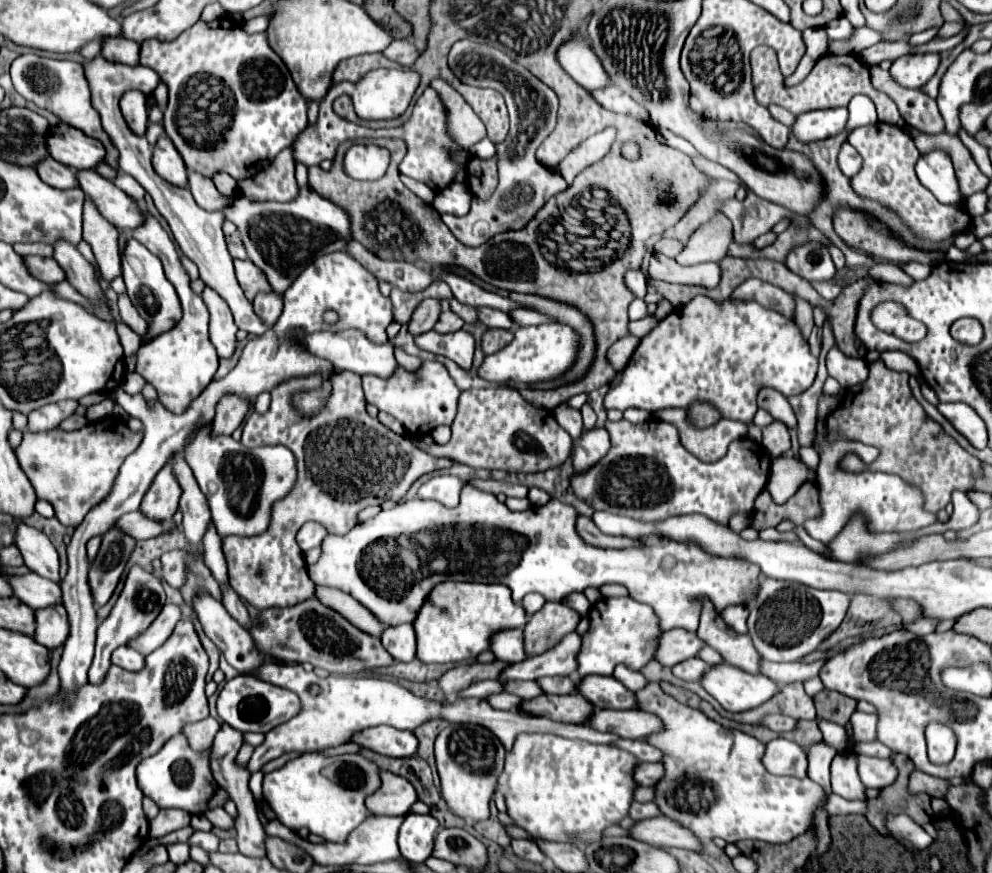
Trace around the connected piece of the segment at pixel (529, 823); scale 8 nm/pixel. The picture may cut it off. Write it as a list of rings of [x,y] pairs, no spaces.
[[[518,734],[512,750],[506,754],[506,764],[498,776],[498,786],[504,786],[504,800],[508,816],[514,824],[526,830],[536,840],[562,842],[584,848],[602,840],[608,826],[620,824],[628,816],[630,804],[634,802],[634,790],[638,788],[634,780],[634,770],[638,760],[616,748],[614,744],[590,744],[584,740],[568,740],[556,734]]]

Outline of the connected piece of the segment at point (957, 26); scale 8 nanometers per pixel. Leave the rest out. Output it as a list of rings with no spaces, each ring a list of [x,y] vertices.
[[[958,20],[958,22],[944,22],[938,30],[938,36],[952,36],[952,34],[958,34],[962,28],[964,28],[964,20]]]

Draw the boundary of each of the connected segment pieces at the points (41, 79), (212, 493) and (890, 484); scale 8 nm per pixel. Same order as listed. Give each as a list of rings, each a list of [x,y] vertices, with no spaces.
[[[22,54],[12,62],[10,76],[12,76],[12,84],[18,94],[22,94],[26,100],[34,102],[40,108],[54,112],[62,122],[66,122],[74,128],[80,128],[88,136],[98,138],[106,146],[106,152],[108,152],[106,164],[118,166],[118,152],[110,144],[110,138],[106,136],[106,132],[100,126],[98,112],[90,104],[90,88],[88,88],[86,76],[84,76],[84,68],[80,64],[76,64],[72,60],[54,60],[54,58],[44,58],[44,56],[36,56],[36,54]]]
[[[208,426],[202,428],[186,448],[186,462],[190,464],[202,494],[208,500],[212,522],[222,538],[226,536],[258,536],[270,526],[272,506],[292,492],[298,470],[296,458],[286,446],[258,446],[246,448],[232,436],[208,436]]]
[[[826,422],[816,424],[816,452],[820,454],[820,464],[816,468],[816,486],[820,492],[820,516],[810,518],[804,522],[806,532],[824,544],[830,544],[842,530],[844,526],[852,520],[854,514],[862,516],[864,528],[868,532],[916,532],[924,526],[930,526],[936,522],[936,516],[924,510],[924,498],[922,492],[910,484],[906,484],[900,476],[894,474],[884,474],[884,472],[862,472],[862,474],[850,474],[842,472],[838,468],[838,462],[847,453],[855,453],[862,461],[867,457],[877,457],[879,450],[866,446],[854,440],[830,440],[828,438],[830,430]]]

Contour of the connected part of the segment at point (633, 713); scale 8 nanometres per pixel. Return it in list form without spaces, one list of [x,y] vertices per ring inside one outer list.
[[[594,710],[588,724],[600,732],[614,732],[620,738],[632,740],[646,738],[664,728],[658,716],[644,710]]]

